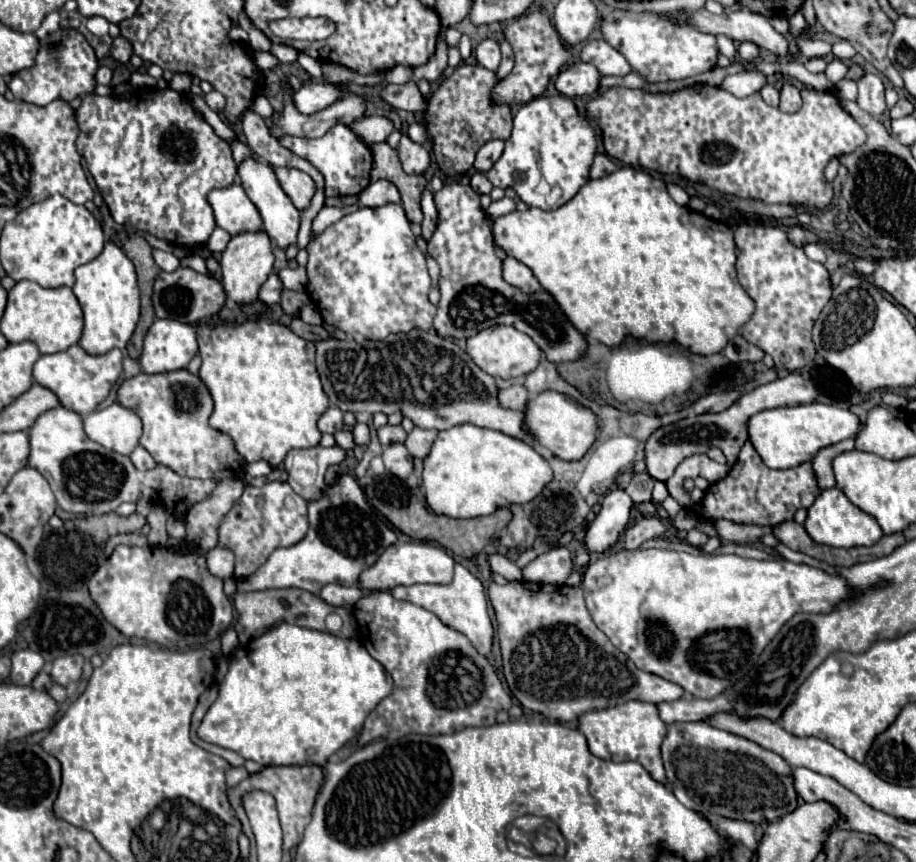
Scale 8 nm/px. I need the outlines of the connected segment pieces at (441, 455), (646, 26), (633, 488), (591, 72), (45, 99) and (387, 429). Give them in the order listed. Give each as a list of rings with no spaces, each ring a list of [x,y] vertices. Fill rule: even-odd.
[[[476,424],[442,430],[423,465],[421,489],[432,512],[464,520],[488,516],[502,506],[526,504],[554,478],[548,462],[532,446]]]
[[[614,10],[602,20],[602,34],[608,44],[618,48],[622,56],[630,62],[632,70],[642,74],[650,82],[668,82],[682,80],[688,76],[696,76],[708,72],[718,62],[718,44],[712,34],[702,34],[690,26],[676,26],[670,18],[652,16],[652,14],[636,14]]]
[[[642,472],[642,474],[632,476],[632,480],[624,488],[624,492],[634,500],[634,504],[642,504],[642,502],[650,500],[652,486],[654,486],[654,478],[648,472]]]
[[[574,62],[572,66],[564,68],[558,78],[556,78],[556,90],[568,98],[574,96],[592,96],[598,92],[600,88],[600,80],[602,74],[598,72],[598,68],[594,68],[594,64],[586,64],[586,62]]]
[[[60,28],[40,40],[40,52],[36,56],[36,64],[32,68],[26,68],[14,74],[8,88],[18,100],[38,104],[38,106],[46,106],[56,98],[70,102],[76,96],[82,96],[94,90],[96,70],[98,70],[98,62],[86,38],[78,30]]]
[[[382,426],[378,428],[378,438],[380,438],[380,444],[382,446],[388,446],[388,444],[396,444],[396,442],[404,442],[406,440],[406,430],[402,426]]]

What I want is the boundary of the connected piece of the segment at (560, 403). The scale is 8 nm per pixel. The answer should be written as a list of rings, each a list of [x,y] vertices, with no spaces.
[[[542,392],[536,398],[532,398],[526,406],[524,426],[528,428],[530,434],[534,434],[534,438],[542,446],[550,448],[562,460],[580,460],[594,444],[598,434],[596,414],[590,408],[578,404],[576,400],[560,392]]]

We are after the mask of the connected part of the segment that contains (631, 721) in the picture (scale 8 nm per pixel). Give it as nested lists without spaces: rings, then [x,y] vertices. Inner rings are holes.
[[[626,702],[614,708],[606,710],[596,710],[596,712],[586,712],[580,716],[580,732],[586,736],[590,752],[602,760],[612,760],[612,762],[638,762],[642,764],[648,774],[660,782],[666,784],[666,772],[662,768],[662,756],[660,756],[660,746],[662,740],[666,738],[666,724],[658,716],[658,706],[650,702]]]

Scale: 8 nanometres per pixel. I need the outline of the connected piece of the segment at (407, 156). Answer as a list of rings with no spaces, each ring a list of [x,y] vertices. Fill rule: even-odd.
[[[402,136],[398,146],[398,156],[400,156],[404,172],[408,174],[422,174],[430,166],[428,150],[422,144],[412,142],[408,136]]]

